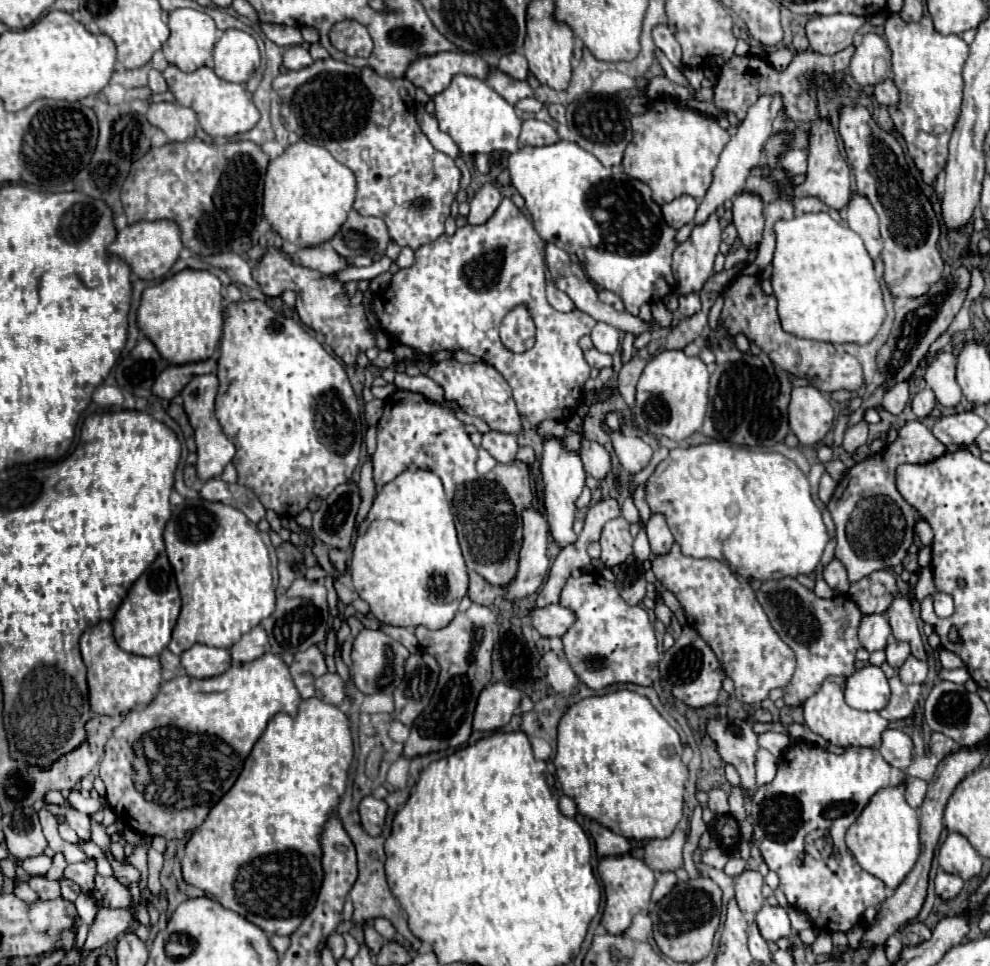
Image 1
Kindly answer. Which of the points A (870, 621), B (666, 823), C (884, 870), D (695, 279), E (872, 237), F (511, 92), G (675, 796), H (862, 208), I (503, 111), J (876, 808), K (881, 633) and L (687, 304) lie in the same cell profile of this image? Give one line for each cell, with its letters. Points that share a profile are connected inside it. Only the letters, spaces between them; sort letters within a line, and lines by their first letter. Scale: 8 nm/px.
A K
B G
C J
D
E H
F
I
L

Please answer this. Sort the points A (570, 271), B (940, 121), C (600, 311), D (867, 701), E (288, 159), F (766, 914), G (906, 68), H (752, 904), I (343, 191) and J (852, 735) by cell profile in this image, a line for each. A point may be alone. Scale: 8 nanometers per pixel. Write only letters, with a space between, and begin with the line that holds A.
A C
B G
D
E I
F
H
J

